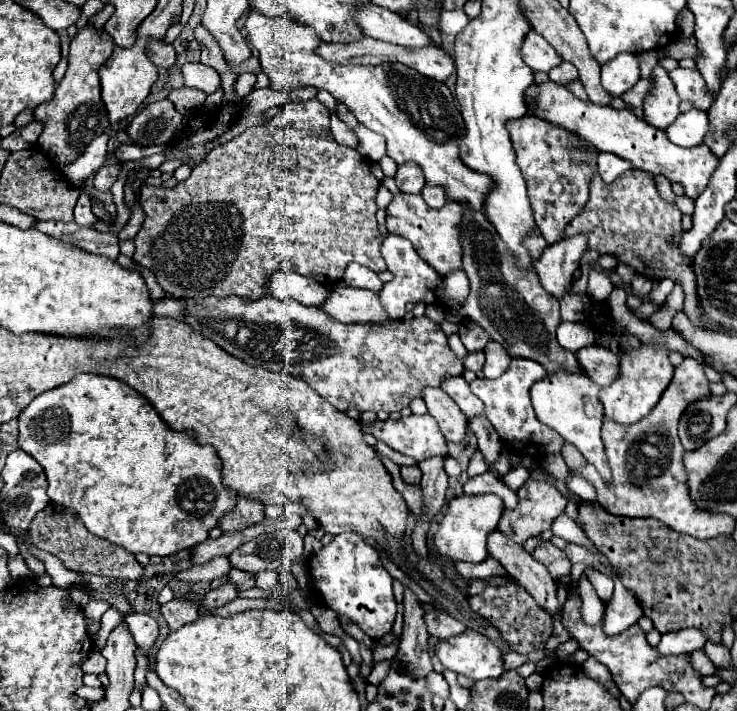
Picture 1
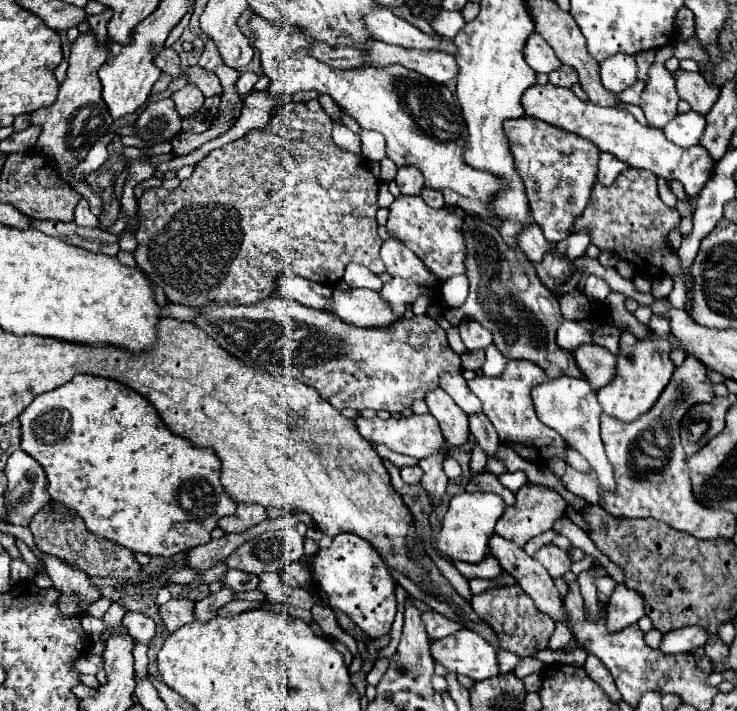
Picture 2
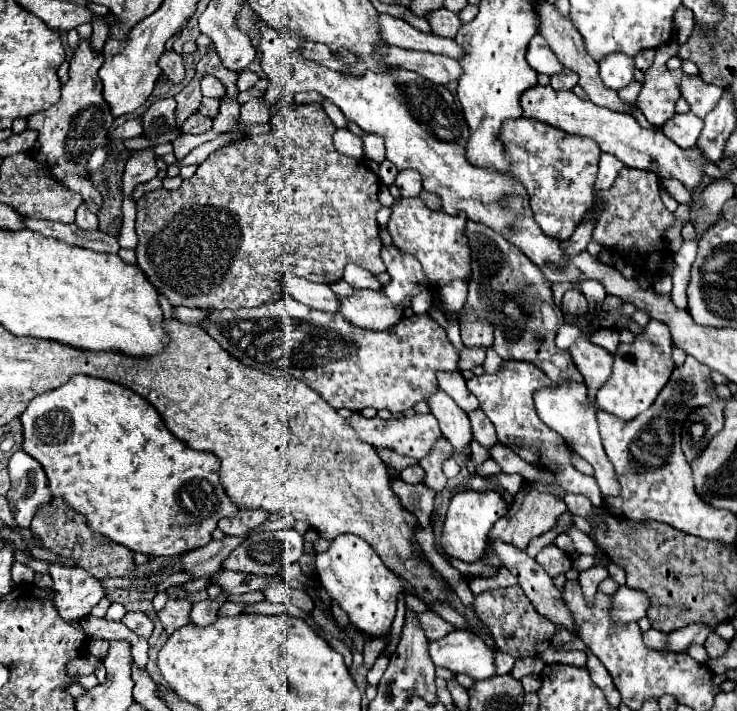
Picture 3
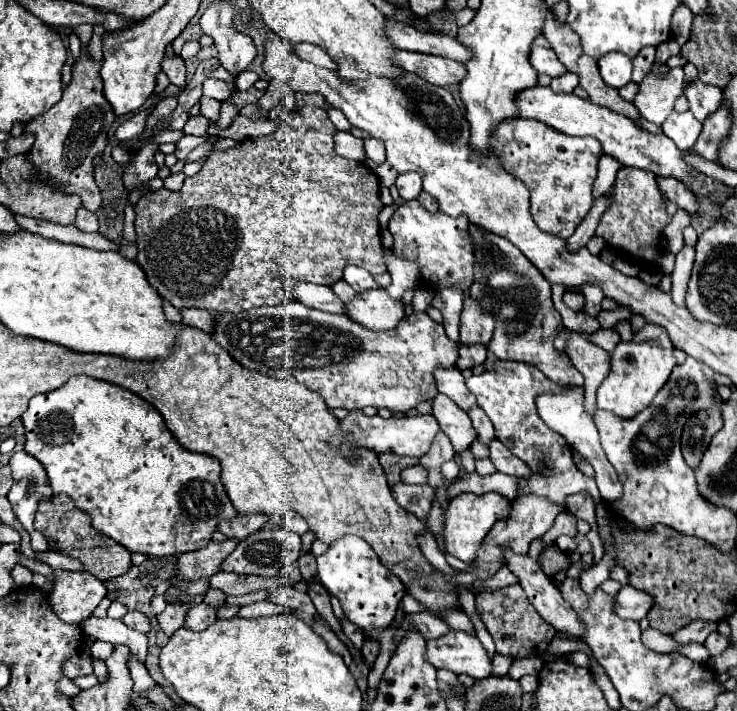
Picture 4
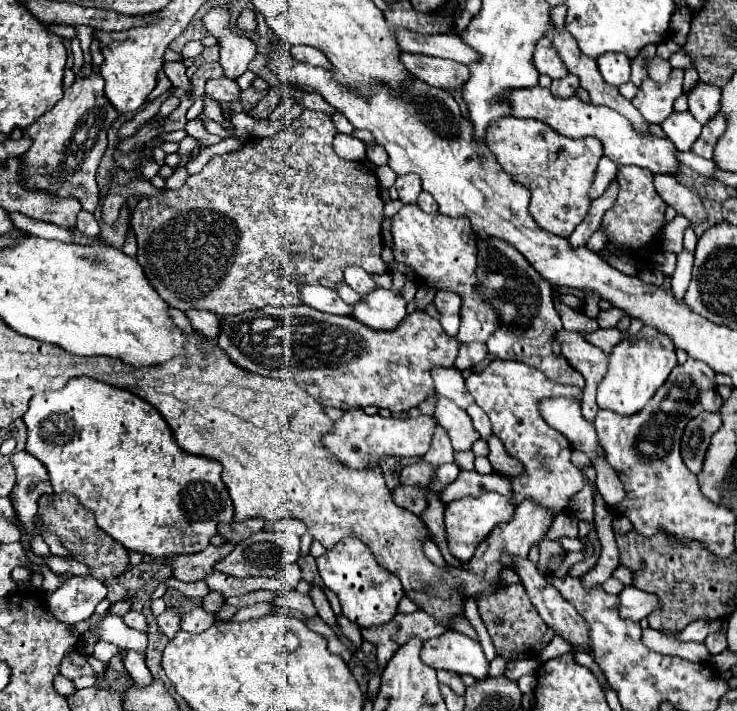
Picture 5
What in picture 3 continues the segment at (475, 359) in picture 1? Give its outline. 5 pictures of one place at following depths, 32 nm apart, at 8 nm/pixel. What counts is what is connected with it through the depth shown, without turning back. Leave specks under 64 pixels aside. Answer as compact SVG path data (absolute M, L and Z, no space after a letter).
M462 348L460 350L460 360L458 360L458 368L460 370L474 370L478 366L482 366L486 358L486 348Z

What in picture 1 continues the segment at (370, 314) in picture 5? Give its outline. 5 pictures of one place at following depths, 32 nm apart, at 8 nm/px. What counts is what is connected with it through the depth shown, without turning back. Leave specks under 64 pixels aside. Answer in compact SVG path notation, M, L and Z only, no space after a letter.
M348 286L334 288L330 292L328 302L320 306L320 310L324 310L328 316L344 324L390 320L388 314L384 314L384 306L380 306L378 294L362 288L348 288Z

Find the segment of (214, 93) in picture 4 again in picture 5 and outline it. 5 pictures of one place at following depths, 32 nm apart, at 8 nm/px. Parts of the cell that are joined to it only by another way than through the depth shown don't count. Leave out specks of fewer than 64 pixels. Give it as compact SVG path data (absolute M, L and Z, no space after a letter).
M218 78L218 80L208 80L206 84L206 94L218 102L238 102L242 96L240 96L240 86L234 82L234 80L228 80L228 78Z

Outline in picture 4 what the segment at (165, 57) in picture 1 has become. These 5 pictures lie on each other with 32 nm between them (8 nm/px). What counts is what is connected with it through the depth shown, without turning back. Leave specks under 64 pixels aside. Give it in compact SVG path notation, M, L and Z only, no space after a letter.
M180 56L164 58L162 60L162 70L166 72L166 76L170 78L170 82L174 86L186 88L186 68L184 68L184 60Z

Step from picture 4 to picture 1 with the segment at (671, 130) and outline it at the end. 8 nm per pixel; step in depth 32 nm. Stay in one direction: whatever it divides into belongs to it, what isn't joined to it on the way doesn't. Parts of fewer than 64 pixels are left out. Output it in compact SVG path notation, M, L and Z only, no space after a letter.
M692 108L690 112L680 114L676 122L672 122L672 126L668 126L666 136L676 146L692 148L692 146L702 144L706 132L708 132L708 114Z

